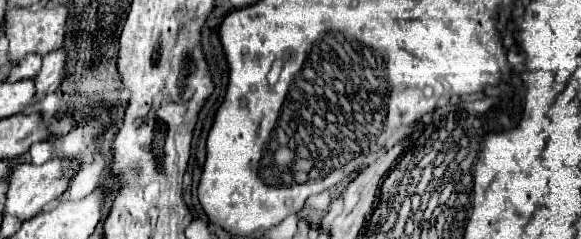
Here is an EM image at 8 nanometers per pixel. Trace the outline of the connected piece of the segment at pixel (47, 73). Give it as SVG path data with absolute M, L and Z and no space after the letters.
M59 49L55 53L47 53L43 57L43 67L41 67L39 75L33 77L35 87L37 87L37 99L43 99L45 95L53 93L67 75L69 75L69 71L67 71L65 51Z

